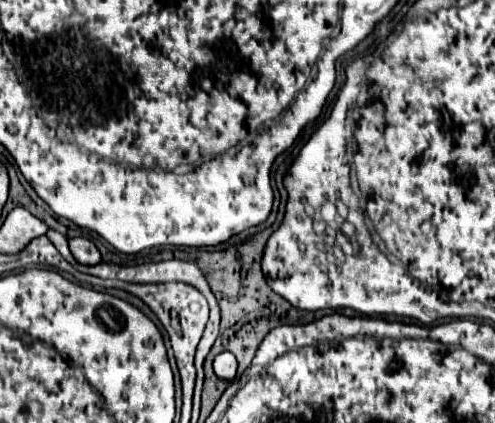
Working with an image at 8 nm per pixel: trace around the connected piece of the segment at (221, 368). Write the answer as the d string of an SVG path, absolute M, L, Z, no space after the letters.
M220 353L216 359L214 359L214 373L220 377L220 379L226 379L226 381L232 381L236 377L236 357L232 353Z

